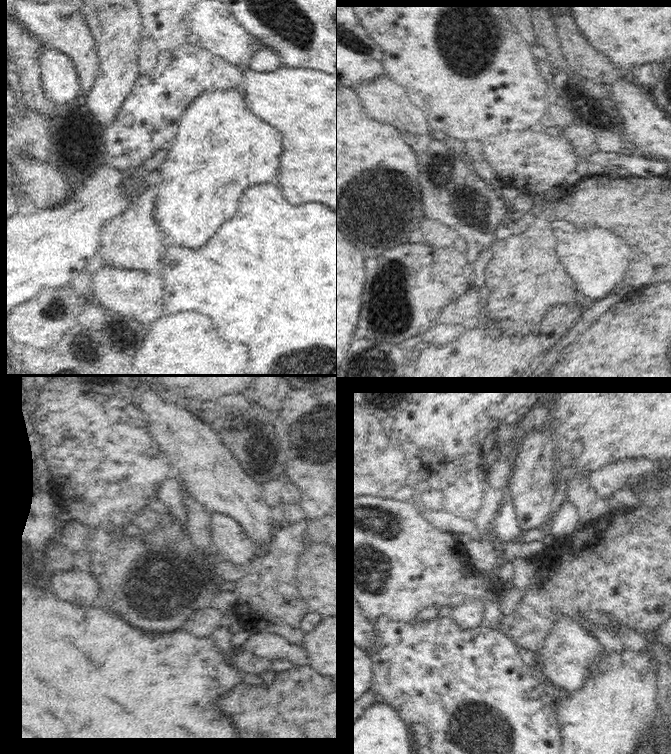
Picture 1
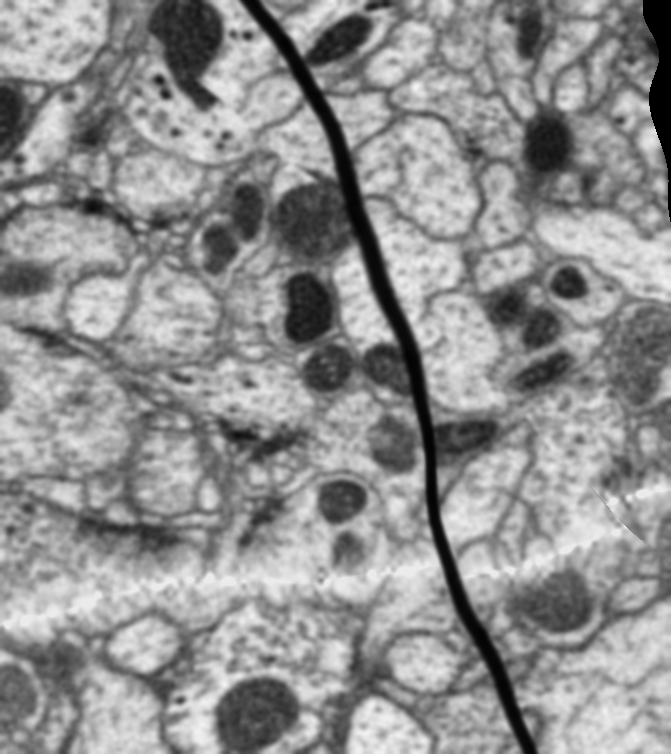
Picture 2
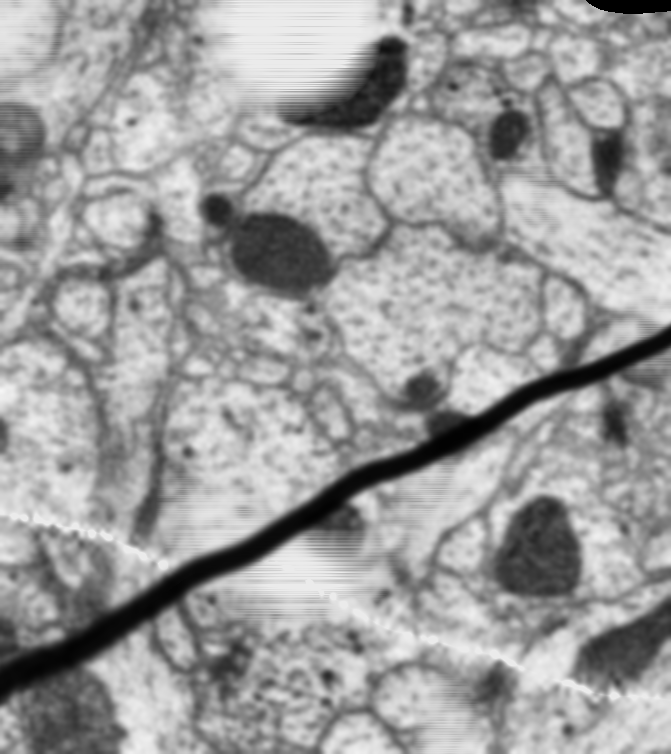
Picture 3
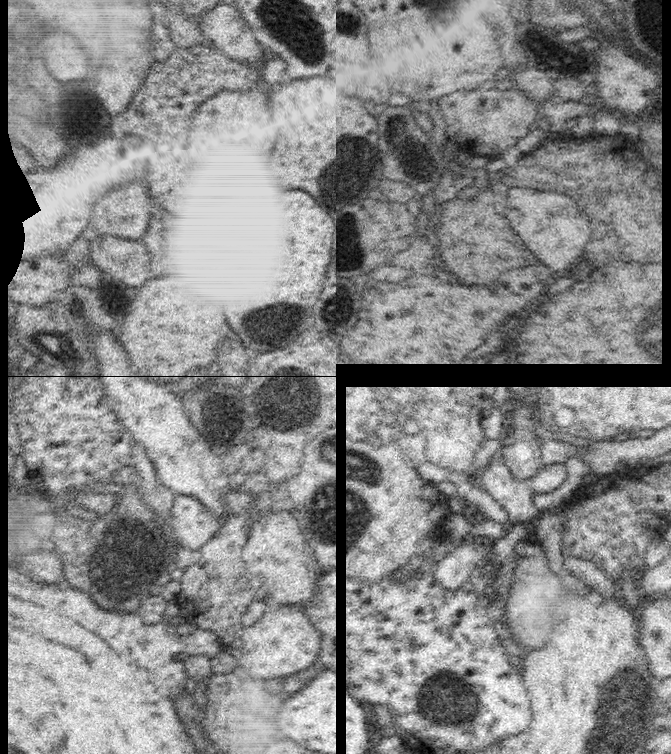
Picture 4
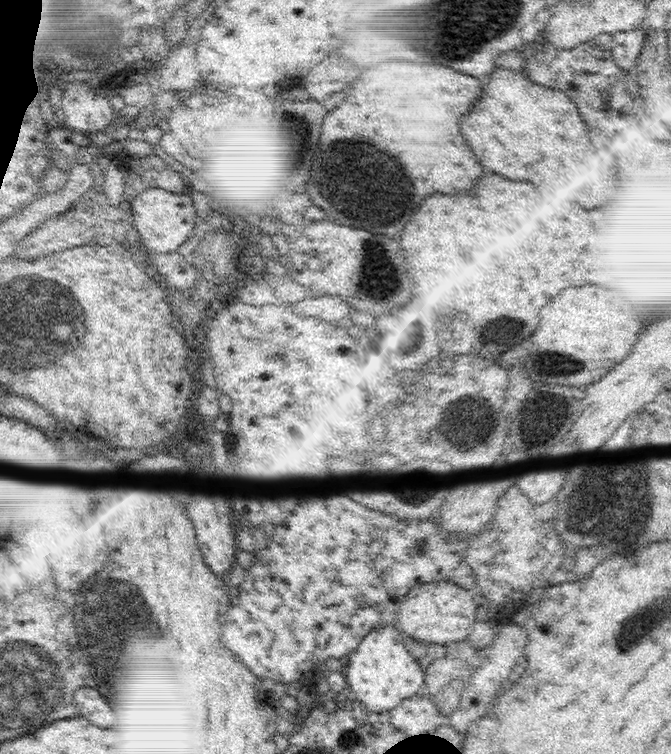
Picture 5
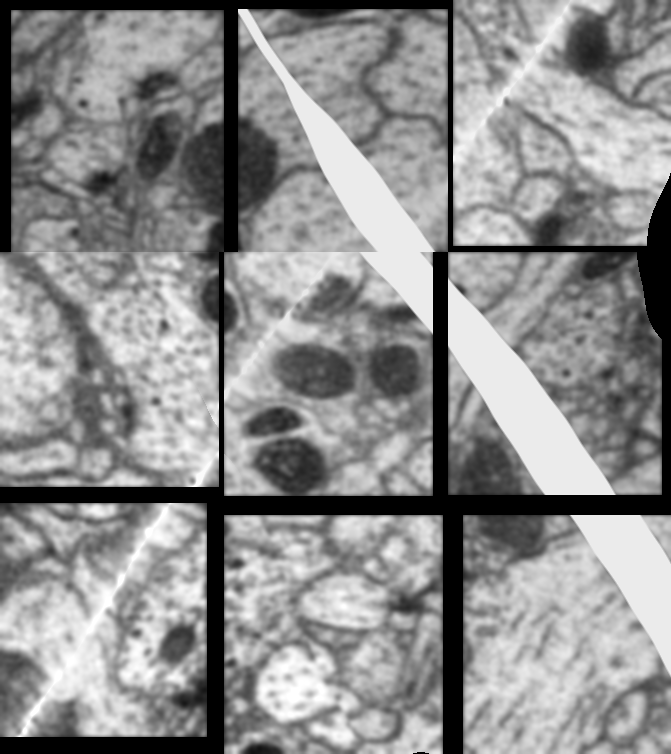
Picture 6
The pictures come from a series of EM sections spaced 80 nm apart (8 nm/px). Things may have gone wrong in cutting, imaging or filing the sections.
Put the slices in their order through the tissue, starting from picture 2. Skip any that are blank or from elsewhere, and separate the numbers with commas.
2, 1, 4, 6, 5, 3

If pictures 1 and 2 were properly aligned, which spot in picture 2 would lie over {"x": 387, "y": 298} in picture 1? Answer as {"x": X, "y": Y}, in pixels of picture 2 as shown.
{"x": 311, "y": 306}

